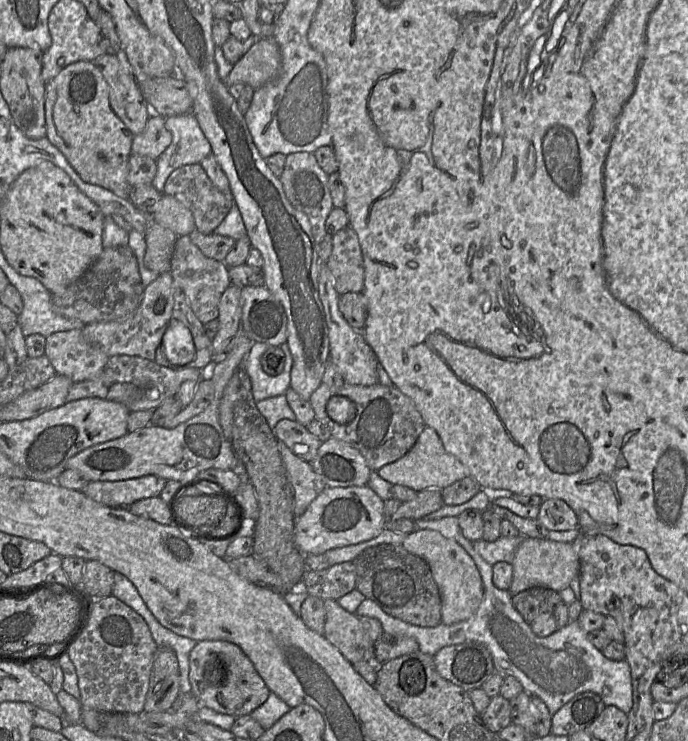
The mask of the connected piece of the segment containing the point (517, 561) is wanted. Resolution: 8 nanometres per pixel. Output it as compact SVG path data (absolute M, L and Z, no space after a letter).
M528 536L518 546L512 565L513 579L508 589L512 596L535 586L560 592L569 587L574 579L578 579L580 571L579 557L572 543Z

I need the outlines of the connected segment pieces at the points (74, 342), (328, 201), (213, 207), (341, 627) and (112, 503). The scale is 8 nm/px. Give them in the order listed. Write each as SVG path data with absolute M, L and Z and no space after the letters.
M82 329L47 336L45 355L57 375L66 376L73 382L97 378L110 358L100 346L83 337Z
M296 152L287 155L283 173L279 177L291 205L308 216L317 244L322 242L328 234L325 223L334 208L328 178L328 174L319 166L314 154L309 152Z
M199 163L175 169L165 182L163 194L174 197L189 209L195 220L196 229L203 234L213 233L234 205L233 198L225 195L214 186Z
M324 600L324 608L326 639L351 663L365 661L380 666L375 657L375 642L370 639L359 617L346 611L336 600Z
M156 475L119 481L90 481L82 492L110 507L129 507L140 499L159 496L167 480Z

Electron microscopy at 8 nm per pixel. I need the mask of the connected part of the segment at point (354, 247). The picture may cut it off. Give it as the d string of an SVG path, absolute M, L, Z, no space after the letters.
M350 226L332 236L332 251L326 265L334 277L334 286L340 295L363 291L363 255L358 236Z

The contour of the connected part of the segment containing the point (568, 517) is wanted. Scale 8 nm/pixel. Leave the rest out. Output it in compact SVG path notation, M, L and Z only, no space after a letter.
M557 498L544 499L537 519L548 529L566 531L578 529L578 518L568 504Z

